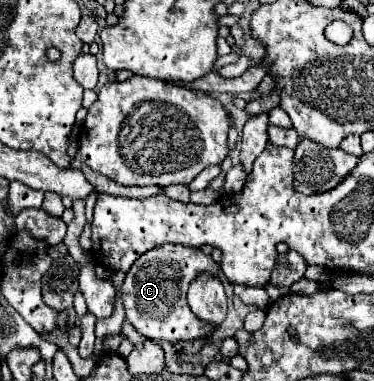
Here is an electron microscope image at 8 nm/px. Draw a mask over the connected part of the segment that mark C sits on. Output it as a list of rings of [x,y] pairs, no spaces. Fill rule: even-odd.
[[[159,245],[135,265],[131,265],[123,285],[121,285],[121,301],[127,313],[127,321],[149,339],[165,339],[169,343],[175,341],[191,341],[191,339],[206,338],[216,329],[210,323],[197,321],[187,305],[187,287],[197,277],[197,273],[219,273],[219,263],[213,261],[211,255],[205,255],[199,249],[187,245]]]

